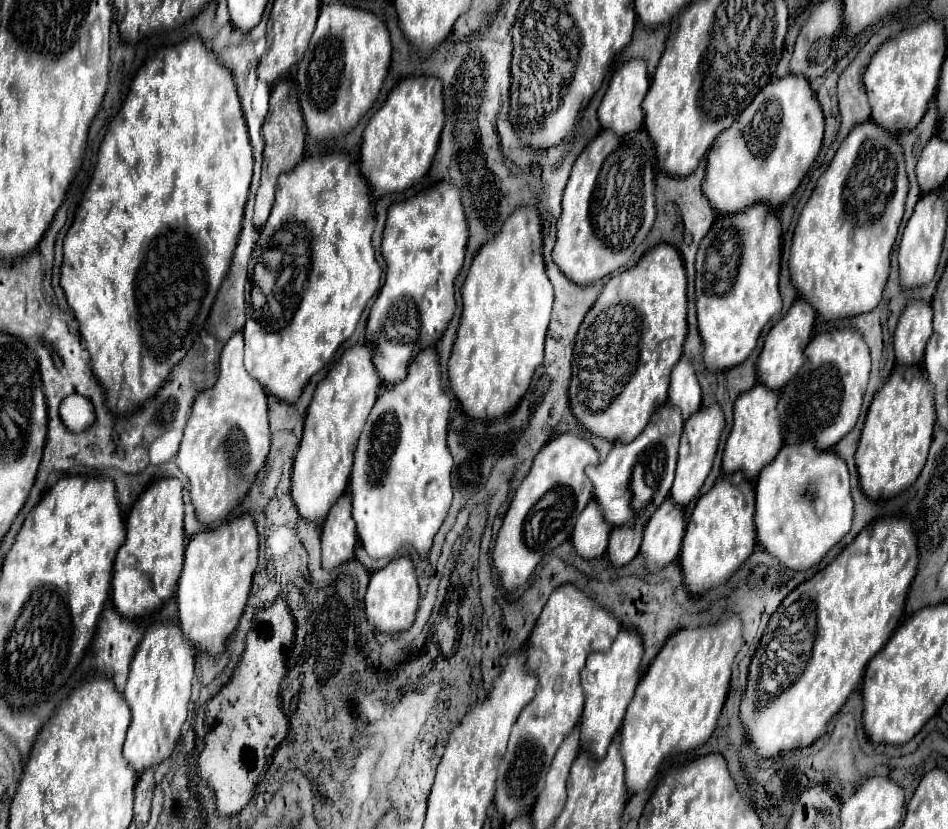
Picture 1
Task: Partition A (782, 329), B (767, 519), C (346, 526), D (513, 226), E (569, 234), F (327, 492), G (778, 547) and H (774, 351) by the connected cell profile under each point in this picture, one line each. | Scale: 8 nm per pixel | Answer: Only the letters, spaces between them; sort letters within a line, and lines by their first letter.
A H
B G
C
D
E
F

